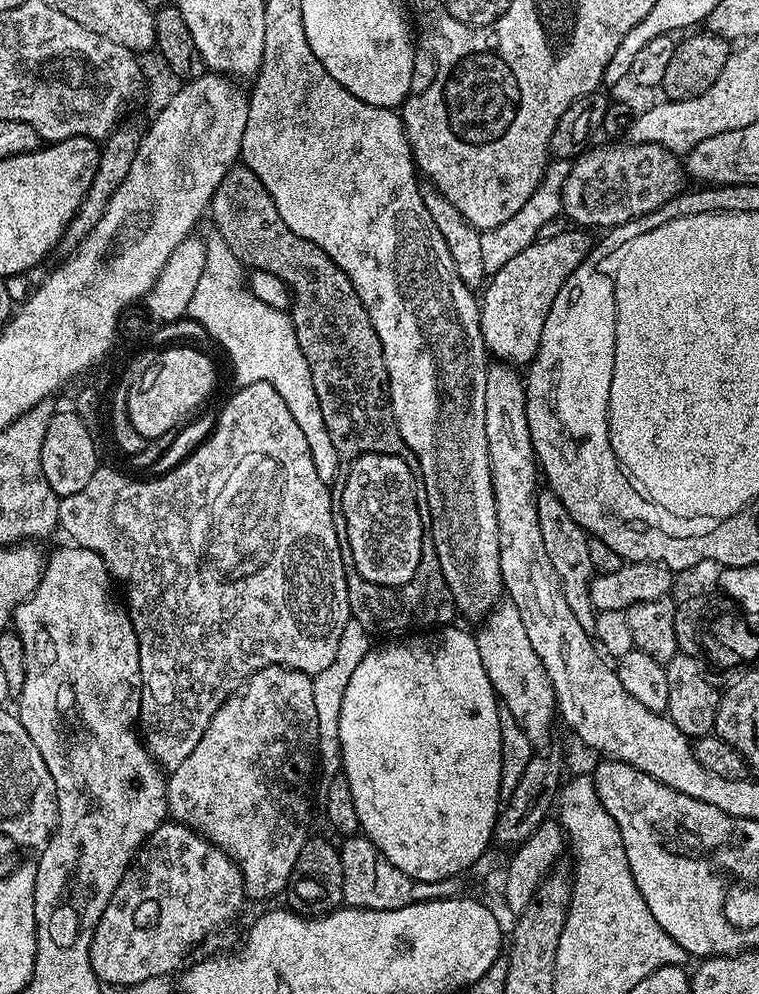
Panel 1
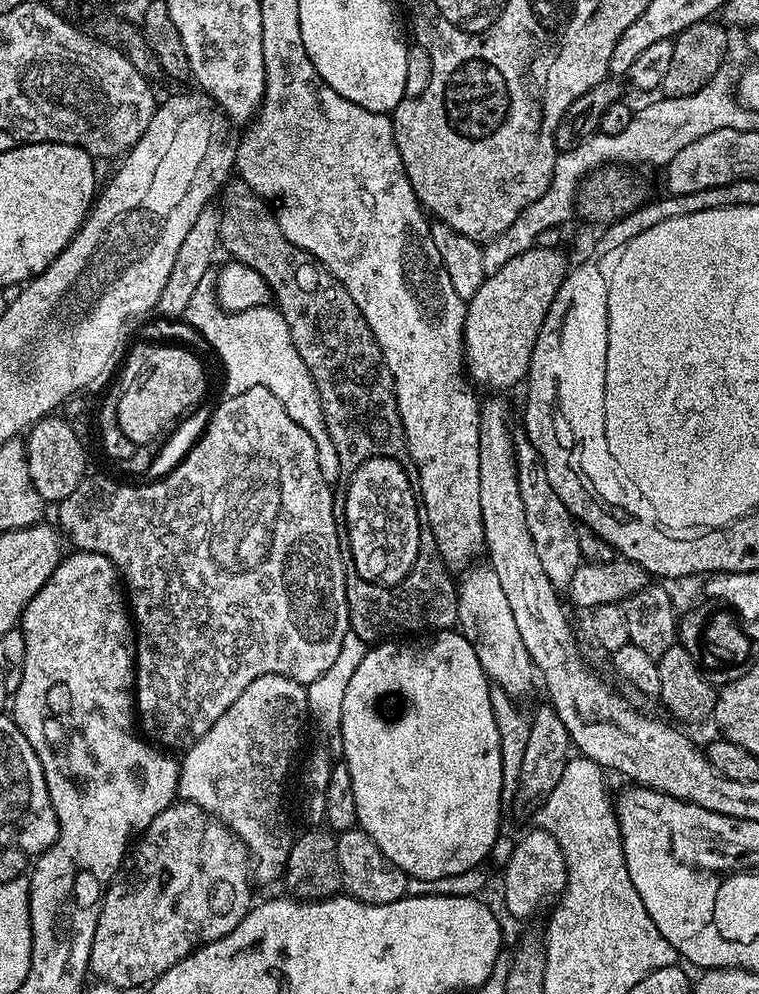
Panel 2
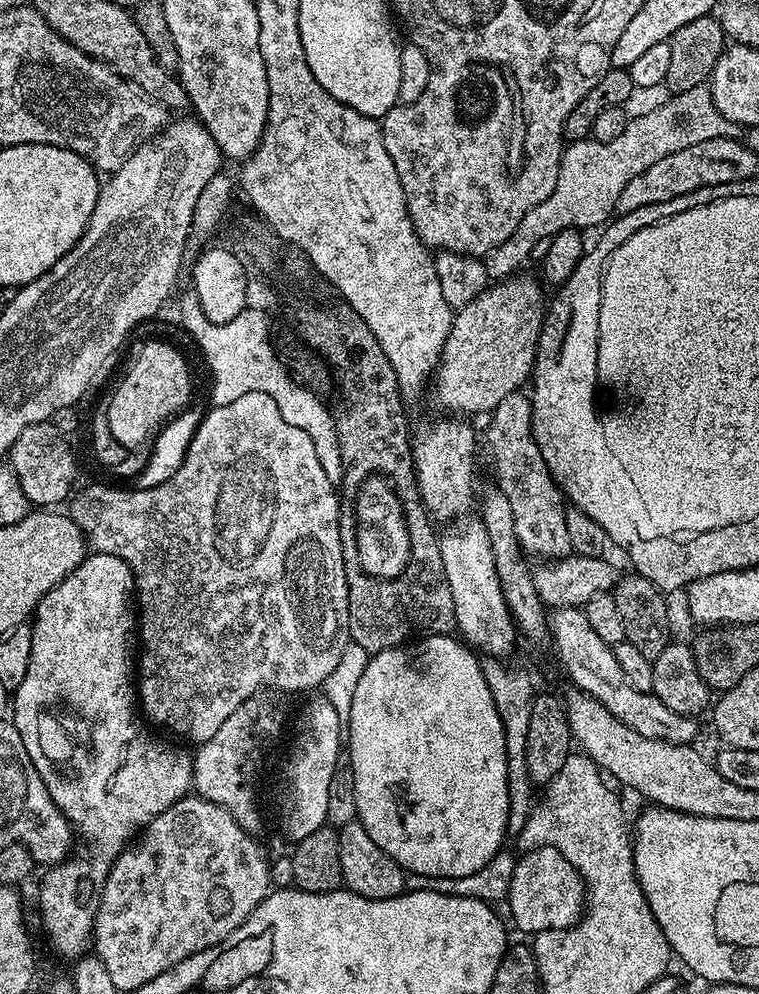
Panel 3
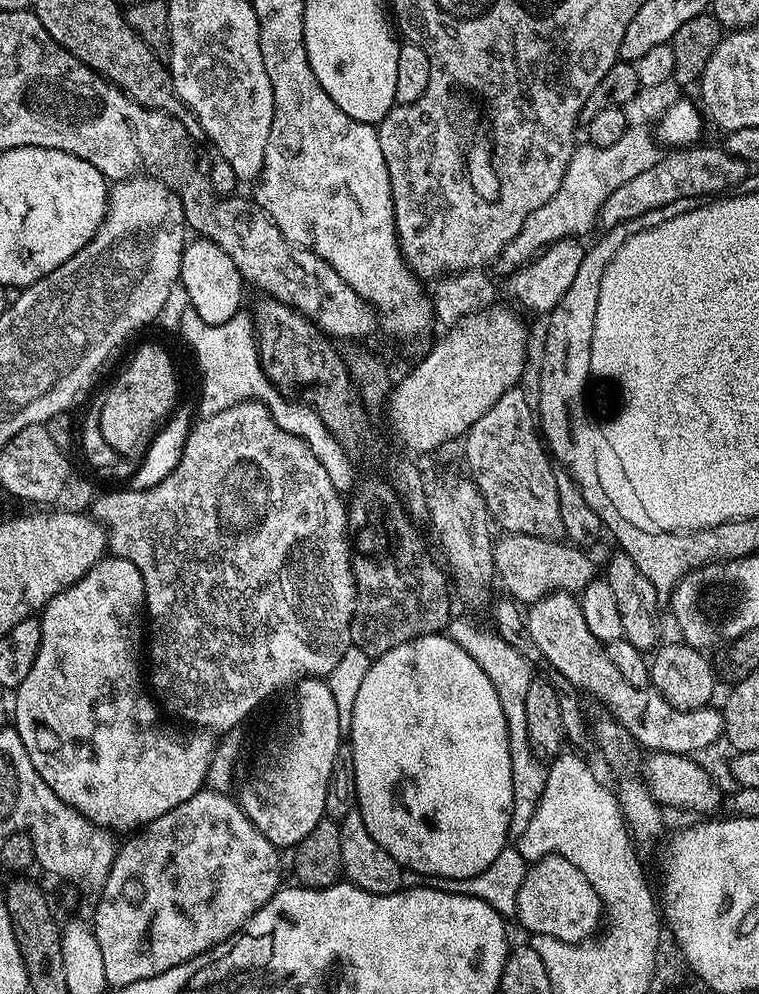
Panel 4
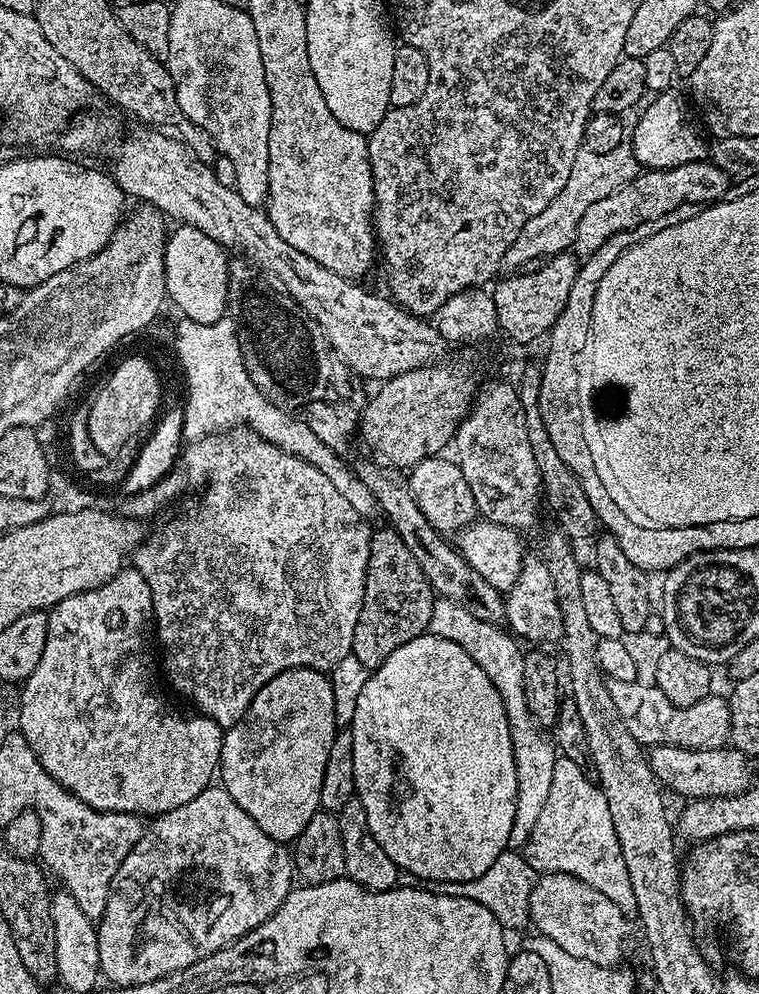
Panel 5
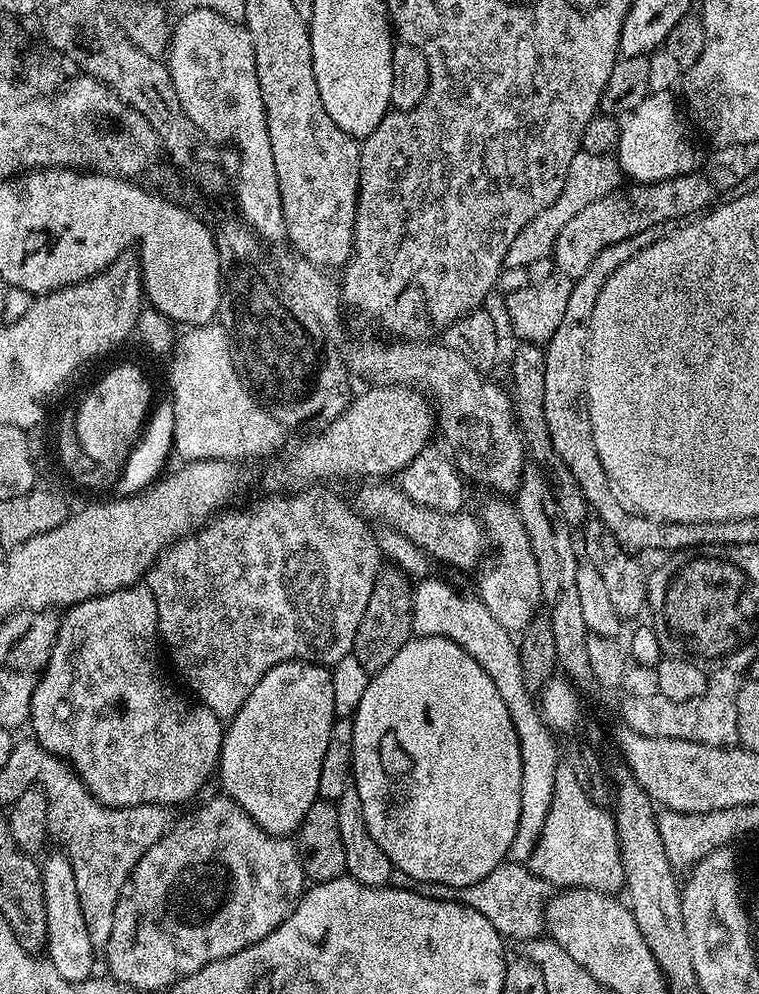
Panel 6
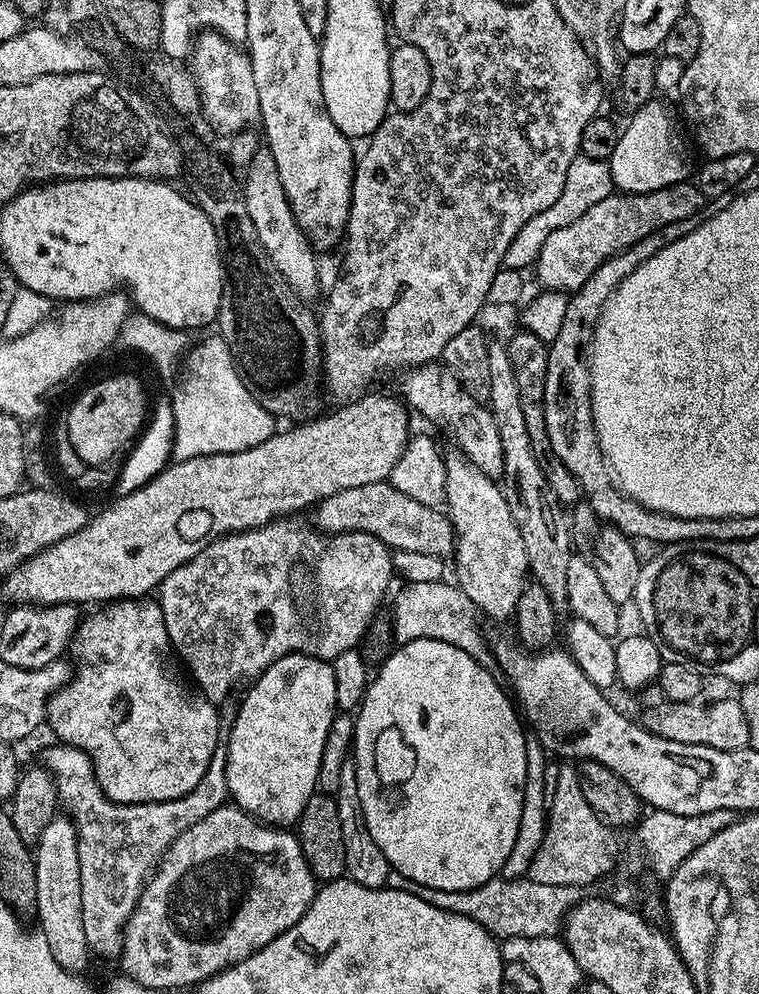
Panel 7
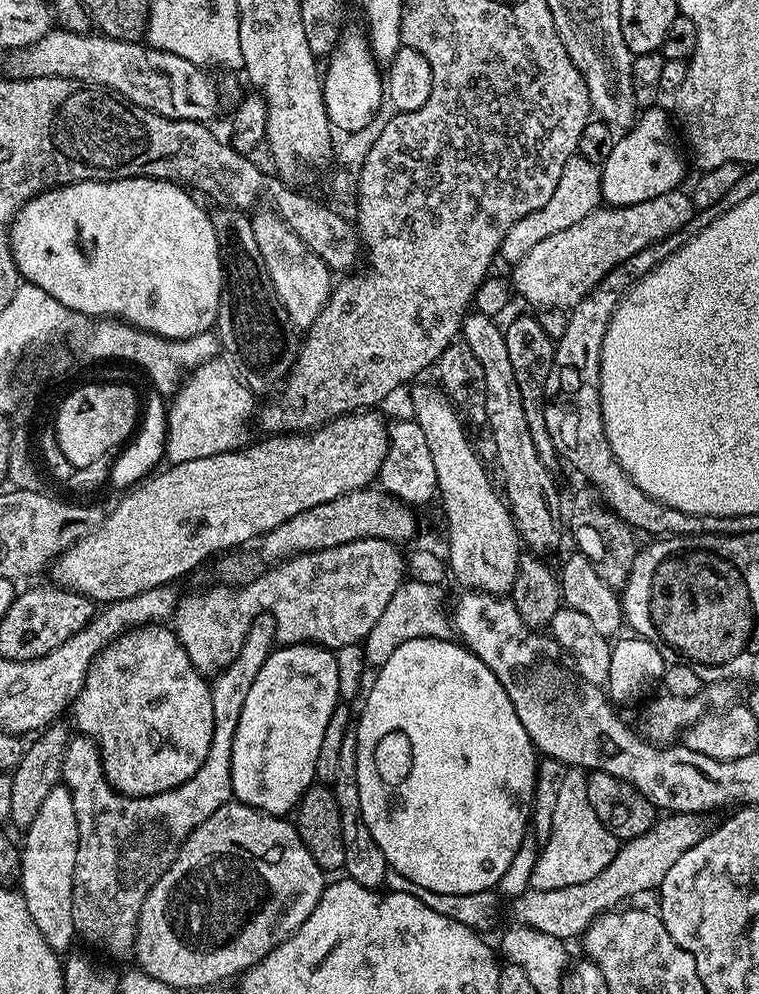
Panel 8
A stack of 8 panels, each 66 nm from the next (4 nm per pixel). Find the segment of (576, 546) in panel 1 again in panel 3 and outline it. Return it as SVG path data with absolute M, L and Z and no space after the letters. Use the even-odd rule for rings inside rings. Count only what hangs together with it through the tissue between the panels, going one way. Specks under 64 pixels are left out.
M523 391L506 394L490 413L488 429L482 432L482 448L488 451L499 491L506 494L514 514L516 537L521 545L545 561L573 555L566 528L566 500L550 474L532 433L532 401ZM485 440L485 444L484 444Z

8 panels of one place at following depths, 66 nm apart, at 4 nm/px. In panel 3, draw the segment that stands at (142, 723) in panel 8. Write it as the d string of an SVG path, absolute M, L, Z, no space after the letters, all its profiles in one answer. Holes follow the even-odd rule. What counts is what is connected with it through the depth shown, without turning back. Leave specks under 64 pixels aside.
M92 552L85 555L75 570L62 582L58 582L38 602L36 611L30 620L32 626L32 645L30 646L30 666L26 670L26 678L22 678L22 686L18 686L14 693L14 703L10 708L10 720L15 724L18 734L22 738L22 746L26 746L26 754L30 754L30 762L38 770L50 798L58 806L58 810L72 825L75 835L84 839L84 853L81 856L73 855L71 858L51 865L40 884L40 920L44 923L44 932L48 935L48 944L60 956L65 956L68 962L75 961L89 951L90 941L94 936L96 926L96 911L100 905L100 892L104 889L104 883L108 877L108 871L112 869L112 863L120 856L125 848L129 847L137 839L139 833L147 828L158 814L170 810L174 802L183 800L189 795L192 788L192 757L191 751L184 748L175 748L156 736L151 736L140 725L141 717L138 715L138 688L134 683L134 677L138 672L138 656L132 653L134 648L134 633L138 628L138 616L134 611L134 581L130 566L122 558L114 554L102 554Z

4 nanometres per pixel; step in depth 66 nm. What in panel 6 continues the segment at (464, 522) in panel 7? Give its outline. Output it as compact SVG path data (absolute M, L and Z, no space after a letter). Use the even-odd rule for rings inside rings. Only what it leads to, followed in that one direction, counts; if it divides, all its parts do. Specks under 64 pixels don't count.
M492 498L484 504L484 509L478 512L478 520L485 533L492 532L492 540L496 543L496 557L480 572L480 603L494 614L498 626L513 634L523 633L528 623L537 619L542 608L542 582L538 576L538 562L534 558L534 550L530 550L530 538L522 526L520 516L515 507Z

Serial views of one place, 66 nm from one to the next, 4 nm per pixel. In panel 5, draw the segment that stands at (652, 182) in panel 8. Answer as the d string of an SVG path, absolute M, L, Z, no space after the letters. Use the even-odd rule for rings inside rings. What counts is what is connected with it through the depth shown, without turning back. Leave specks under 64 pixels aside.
M669 88L657 93L652 99L639 118L633 136L632 133L630 136L630 147L637 163L648 170L670 169L685 165L686 162L707 159L710 152L708 141L696 126L697 121L694 118L693 121L690 116L692 110L687 97L683 97L676 88Z

